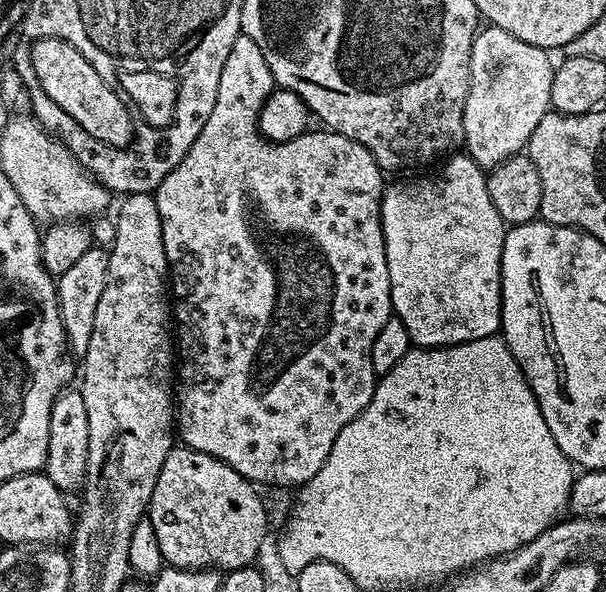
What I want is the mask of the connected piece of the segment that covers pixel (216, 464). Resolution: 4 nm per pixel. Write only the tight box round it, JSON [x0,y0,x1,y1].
[146,446,268,574]

